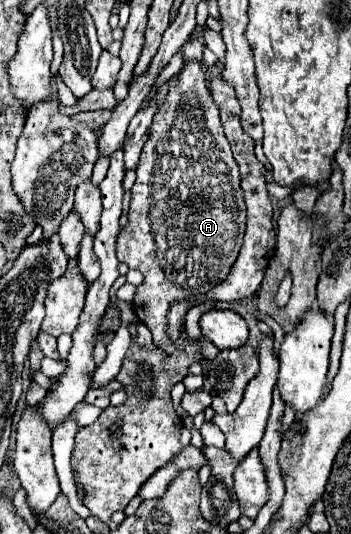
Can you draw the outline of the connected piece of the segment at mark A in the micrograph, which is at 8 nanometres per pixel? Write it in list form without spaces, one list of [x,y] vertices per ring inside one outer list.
[[[191,40],[183,46],[185,66],[169,80],[169,96],[153,118],[149,140],[137,164],[137,182],[131,188],[129,222],[117,236],[119,262],[125,262],[129,268],[137,268],[145,276],[143,284],[137,286],[133,312],[137,320],[151,330],[157,348],[169,354],[191,342],[187,332],[181,332],[175,342],[169,340],[169,304],[173,304],[173,300],[185,300],[185,296],[209,292],[213,284],[221,284],[221,280],[229,276],[229,268],[233,268],[233,260],[239,256],[247,218],[245,198],[241,192],[241,172],[233,160],[223,128],[219,126],[219,110],[205,84],[207,66],[201,60],[203,48],[203,40]]]

